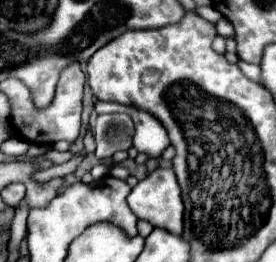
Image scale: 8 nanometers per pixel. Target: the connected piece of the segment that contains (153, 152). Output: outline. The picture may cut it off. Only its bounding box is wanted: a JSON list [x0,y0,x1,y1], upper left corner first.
[94,101,170,159]

